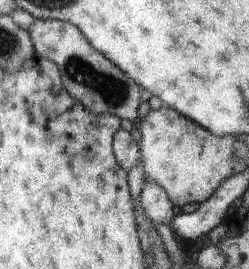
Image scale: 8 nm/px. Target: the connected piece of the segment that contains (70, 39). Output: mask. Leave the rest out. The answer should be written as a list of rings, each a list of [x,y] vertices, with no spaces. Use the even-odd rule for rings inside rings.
[[[35,19],[28,33],[35,56],[51,60],[57,65],[63,86],[71,98],[93,114],[112,114],[120,120],[137,124],[138,106],[142,103],[140,86],[106,55],[98,53],[77,26],[65,21]]]

